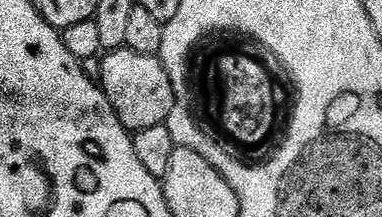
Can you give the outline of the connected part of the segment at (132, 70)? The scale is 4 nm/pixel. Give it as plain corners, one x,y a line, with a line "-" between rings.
124,46
115,52
106,53
102,62
101,87
128,132
134,134
149,130
149,126
166,124
175,105
175,91
158,56
137,54
137,50
129,50

